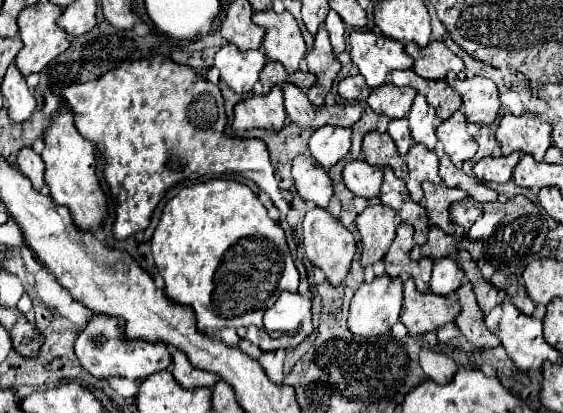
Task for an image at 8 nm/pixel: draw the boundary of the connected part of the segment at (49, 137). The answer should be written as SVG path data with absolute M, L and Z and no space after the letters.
M57 109L51 117L49 127L43 133L45 149L41 153L45 163L45 183L49 187L49 195L53 203L65 205L71 209L75 225L81 231L95 231L103 225L107 215L105 193L97 179L95 167L95 147L91 141L81 137L77 127L73 125L73 113L69 109Z

